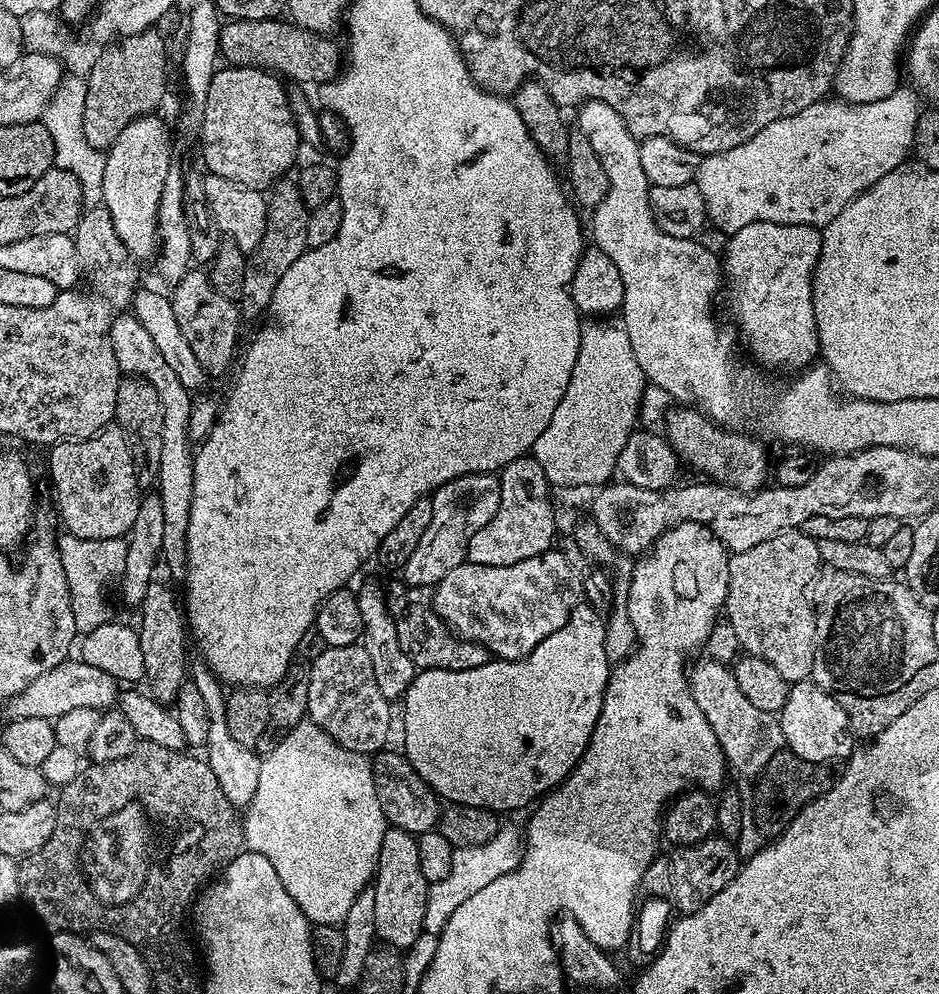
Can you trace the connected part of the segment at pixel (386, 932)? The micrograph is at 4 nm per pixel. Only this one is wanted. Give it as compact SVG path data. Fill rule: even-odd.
M388 826L378 854L375 877L370 884L374 890L376 934L387 947L405 950L422 936L428 885L428 880L422 878L422 865L418 863L417 837L401 828Z

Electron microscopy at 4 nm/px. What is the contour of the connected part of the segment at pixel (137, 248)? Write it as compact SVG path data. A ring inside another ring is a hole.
M159 115L140 116L122 130L105 153L103 207L114 218L115 230L138 260L151 259L158 250L157 210L166 175L174 166L172 138Z

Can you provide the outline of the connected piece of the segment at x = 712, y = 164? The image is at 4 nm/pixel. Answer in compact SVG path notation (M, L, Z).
M898 90L894 94L890 94L890 98L882 98L878 102L866 102L865 104L850 104L847 100L839 98L825 98L816 104L806 106L806 110L802 110L798 114L783 116L774 122L770 122L770 126L758 130L758 134L754 134L754 138L742 142L742 146L734 146L725 152L713 152L705 155L700 161L694 182L702 194L702 202L706 202L707 223L711 227L729 234L742 230L742 226L750 226L750 222L774 222L775 224L823 229L825 224L829 224L831 220L838 218L838 214L842 214L844 207L859 192L865 192L870 186L874 186L874 182L878 182L878 178L886 178L886 174L890 174L890 170L901 167L909 159L914 134L916 133L916 123L922 110L920 106L916 106L917 93L915 91L912 91L913 93L904 91Z

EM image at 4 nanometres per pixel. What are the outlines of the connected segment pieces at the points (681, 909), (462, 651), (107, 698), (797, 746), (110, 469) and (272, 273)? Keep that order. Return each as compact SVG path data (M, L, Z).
M719 834L706 837L697 844L685 844L675 849L670 856L670 878L667 880L670 899L675 911L680 914L697 912L714 894L718 894L738 874L742 856L736 853L737 845Z
M397 582L386 592L390 611L396 617L398 642L401 650L414 662L417 670L437 668L438 670L470 670L488 663L490 653L481 644L461 640L453 634L444 619L432 609L432 592L424 586L405 586Z
M69 658L63 664L54 666L54 670L46 670L42 678L34 678L34 682L26 686L26 690L11 696L3 707L8 720L46 718L56 721L60 715L78 707L111 709L117 700L118 681L110 674L106 674L106 670L98 670L98 666L90 666L79 658Z
M811 679L799 680L789 687L786 706L782 706L778 717L787 751L798 754L798 758L806 758L806 762L844 762L854 751L854 733L848 727L846 710L842 710L835 698L812 683Z
M105 430L86 440L73 440L51 445L48 456L48 476L56 495L56 512L64 523L63 531L78 538L127 537L138 515L142 489L130 458L128 443L119 430Z
M288 178L281 179L267 193L266 199L266 234L260 245L248 256L246 278L242 281L242 312L245 317L259 317L267 313L274 298L274 290L278 290L278 282L282 282L282 274L286 274L286 270L290 270L290 266L294 266L294 262L298 262L298 258L302 258L302 254L309 249L306 222L310 210L304 205L299 183L292 181L291 184Z

